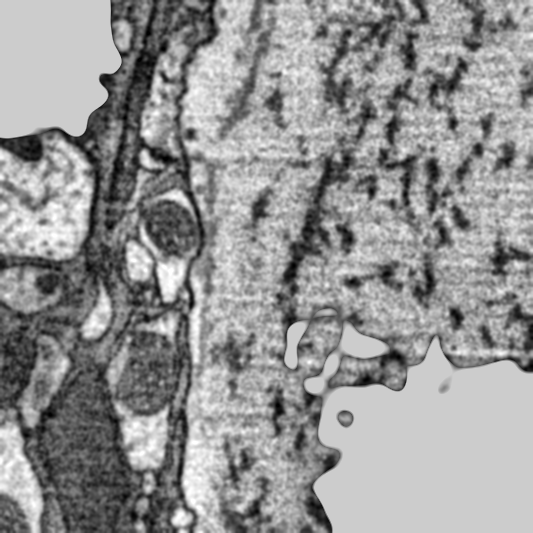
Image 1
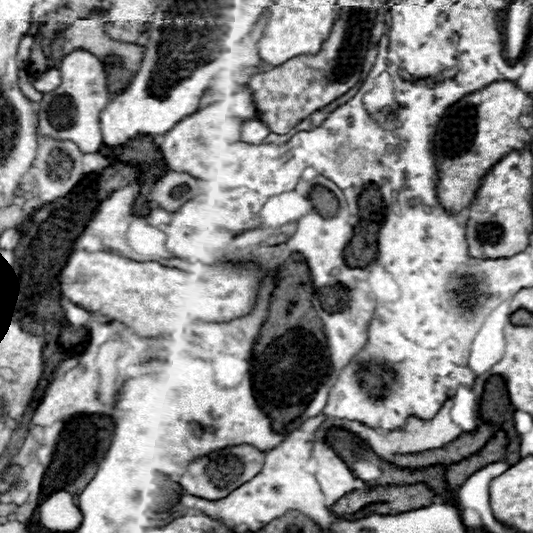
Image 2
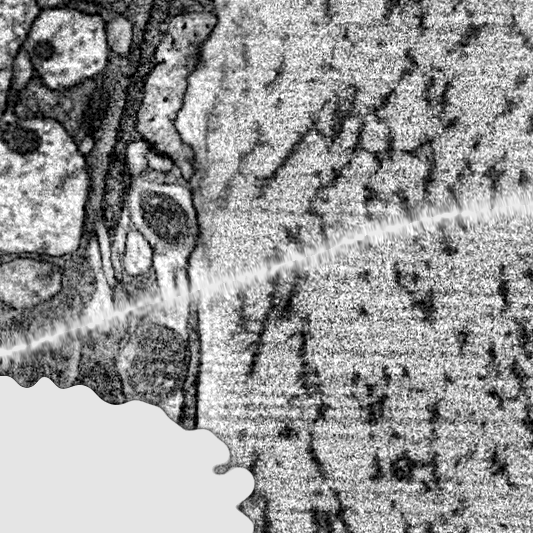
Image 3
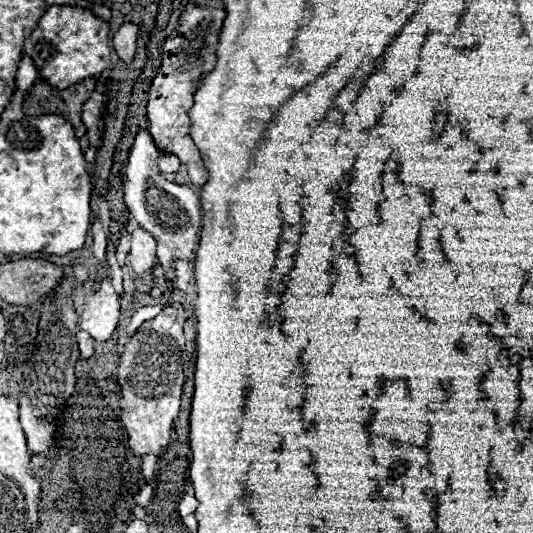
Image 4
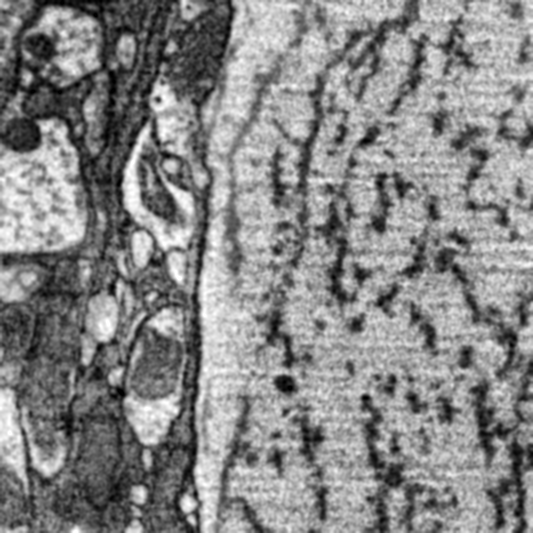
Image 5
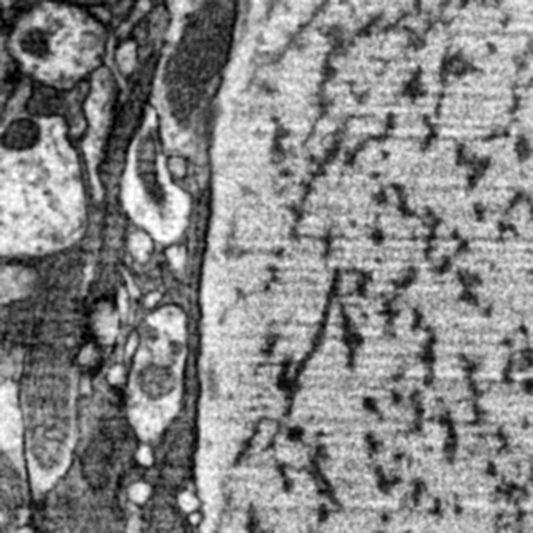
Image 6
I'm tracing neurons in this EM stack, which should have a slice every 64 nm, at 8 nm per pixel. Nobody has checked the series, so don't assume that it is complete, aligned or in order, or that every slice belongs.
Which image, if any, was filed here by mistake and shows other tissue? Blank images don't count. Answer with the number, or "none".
2

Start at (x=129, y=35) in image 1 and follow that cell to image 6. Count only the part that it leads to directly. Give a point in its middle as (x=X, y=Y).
(x=126, y=53)

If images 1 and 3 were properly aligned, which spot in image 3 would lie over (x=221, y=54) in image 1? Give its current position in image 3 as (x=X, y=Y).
(x=219, y=47)

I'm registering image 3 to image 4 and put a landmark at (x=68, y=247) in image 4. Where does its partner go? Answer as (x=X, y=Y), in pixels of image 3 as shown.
(x=62, y=248)

